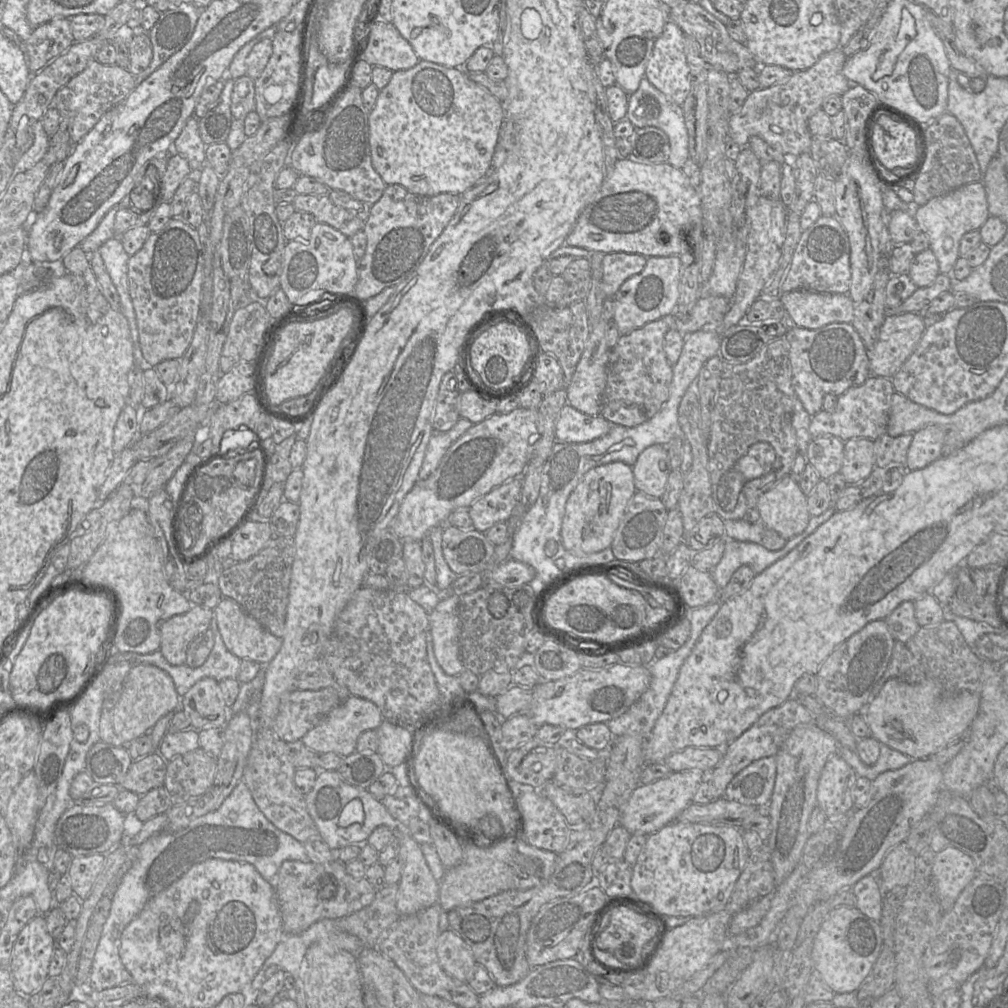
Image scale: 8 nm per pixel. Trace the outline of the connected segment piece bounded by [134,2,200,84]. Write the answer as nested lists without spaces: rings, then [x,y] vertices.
[[[192,2],[182,3],[161,12],[158,21],[147,32],[152,44],[152,60],[142,73],[134,75],[137,84],[145,80],[190,40],[199,14],[200,9]]]

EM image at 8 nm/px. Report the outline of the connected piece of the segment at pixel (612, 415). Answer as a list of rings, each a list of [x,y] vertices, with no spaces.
[[[658,319],[621,335],[611,349],[600,413],[609,423],[625,427],[640,425],[653,417],[668,399],[673,366],[667,361],[663,344],[669,330],[668,322]]]

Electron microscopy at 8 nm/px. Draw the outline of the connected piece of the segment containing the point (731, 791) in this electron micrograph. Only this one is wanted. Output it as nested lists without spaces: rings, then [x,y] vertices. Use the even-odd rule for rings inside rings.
[[[775,756],[754,761],[731,780],[724,797],[730,801],[765,809],[772,798],[776,773]]]

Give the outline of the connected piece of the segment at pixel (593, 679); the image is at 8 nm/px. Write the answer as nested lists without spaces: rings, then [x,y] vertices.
[[[616,663],[601,669],[581,668],[576,673],[553,681],[542,680],[533,691],[527,714],[539,726],[551,724],[576,731],[591,723],[606,723],[625,713],[646,691],[650,683],[647,666]]]

